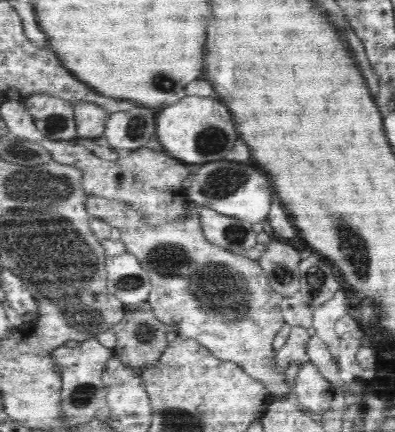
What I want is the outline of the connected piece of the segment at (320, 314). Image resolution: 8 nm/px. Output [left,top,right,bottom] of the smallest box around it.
[312,288,348,367]

